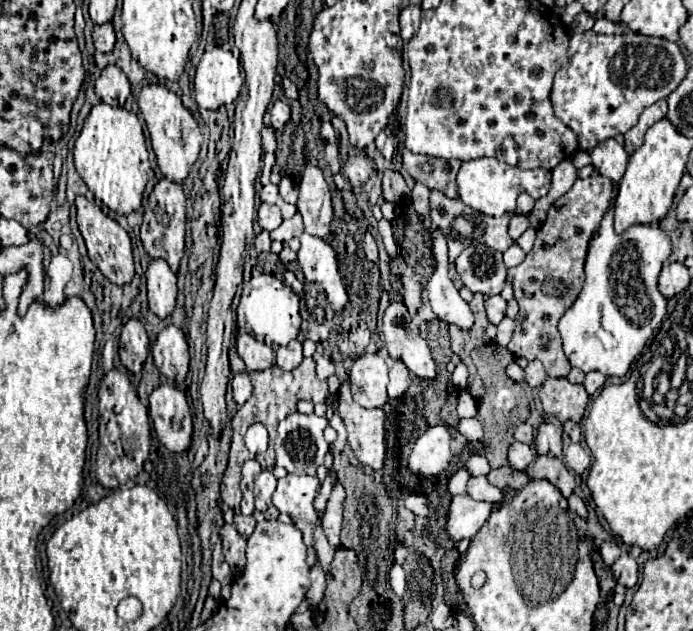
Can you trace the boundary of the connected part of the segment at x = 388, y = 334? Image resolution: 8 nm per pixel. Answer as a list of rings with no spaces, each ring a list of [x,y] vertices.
[[[392,301],[382,317],[382,335],[392,359],[404,361],[404,365],[422,379],[436,377],[436,363],[430,355],[426,339],[420,337],[416,321],[410,317],[402,301]]]

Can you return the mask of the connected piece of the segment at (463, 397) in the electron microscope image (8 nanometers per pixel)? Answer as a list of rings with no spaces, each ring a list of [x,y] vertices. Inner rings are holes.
[[[462,391],[458,395],[458,417],[474,417],[478,413],[478,405],[476,405],[476,399],[472,399],[472,395],[468,391]]]

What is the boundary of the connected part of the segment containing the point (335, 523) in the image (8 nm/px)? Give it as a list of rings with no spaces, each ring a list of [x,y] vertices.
[[[338,483],[332,489],[332,495],[328,499],[326,515],[324,515],[324,533],[328,537],[328,543],[336,549],[340,547],[340,527],[342,527],[342,503],[344,503],[344,487]]]

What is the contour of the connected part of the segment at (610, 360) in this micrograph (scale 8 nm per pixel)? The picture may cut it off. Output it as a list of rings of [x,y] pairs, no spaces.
[[[612,211],[604,215],[590,243],[586,283],[558,325],[564,353],[574,367],[580,367],[584,373],[600,371],[608,377],[624,377],[628,373],[632,361],[666,315],[666,297],[658,291],[658,275],[670,249],[670,237],[658,225],[636,225],[624,235],[616,235]]]

